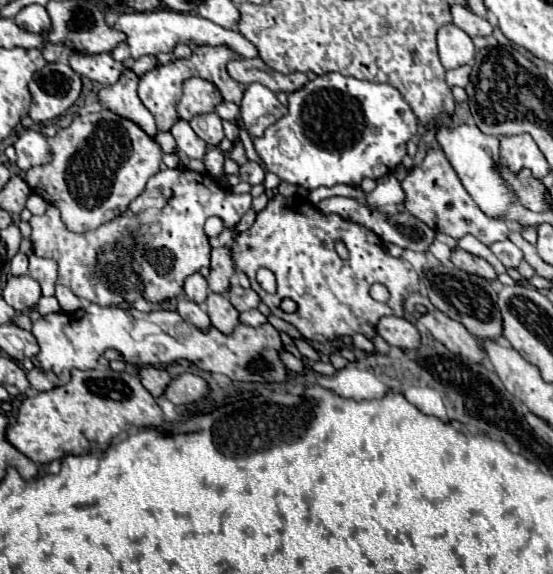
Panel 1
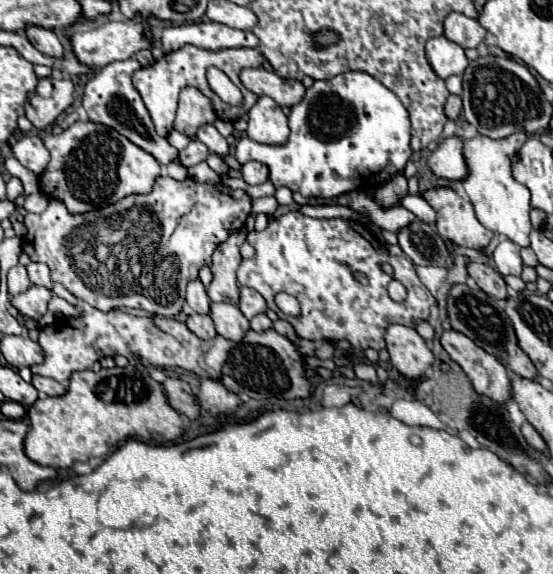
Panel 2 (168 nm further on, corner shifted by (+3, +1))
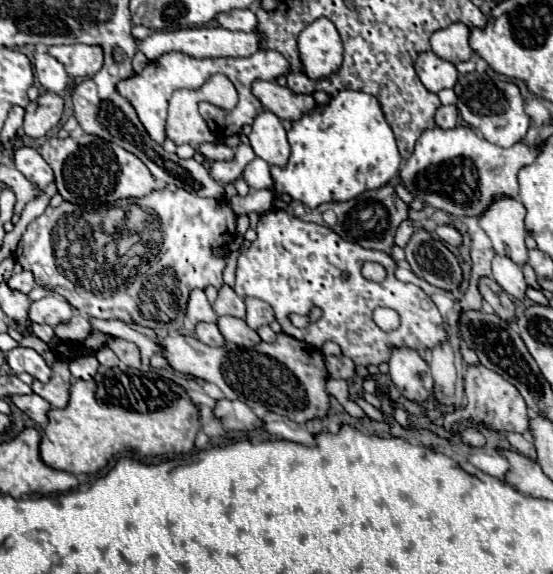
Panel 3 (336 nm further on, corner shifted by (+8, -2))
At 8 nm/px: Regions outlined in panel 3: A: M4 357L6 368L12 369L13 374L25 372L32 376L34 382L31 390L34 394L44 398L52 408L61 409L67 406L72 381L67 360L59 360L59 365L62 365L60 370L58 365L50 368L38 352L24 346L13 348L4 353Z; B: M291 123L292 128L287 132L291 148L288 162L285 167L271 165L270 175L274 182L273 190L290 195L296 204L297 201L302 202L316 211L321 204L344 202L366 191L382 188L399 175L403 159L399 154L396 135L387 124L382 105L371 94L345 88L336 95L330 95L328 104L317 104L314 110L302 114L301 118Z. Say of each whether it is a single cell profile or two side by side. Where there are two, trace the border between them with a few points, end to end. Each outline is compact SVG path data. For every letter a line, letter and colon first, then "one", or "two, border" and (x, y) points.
A: two, border (52, 368), (52, 374), (45, 382), (34, 379)
B: one

